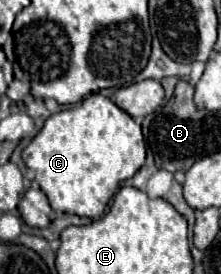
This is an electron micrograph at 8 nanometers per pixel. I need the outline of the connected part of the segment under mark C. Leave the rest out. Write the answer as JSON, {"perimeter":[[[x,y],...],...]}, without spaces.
{"perimeter":[[[92,93],[87,99],[79,101],[77,105],[51,115],[45,121],[41,133],[37,133],[33,141],[23,149],[21,157],[27,169],[35,173],[35,181],[39,183],[41,191],[47,195],[49,205],[55,211],[99,219],[109,199],[119,189],[119,183],[133,177],[145,163],[146,146],[144,137],[141,135],[141,125],[137,125],[109,97],[103,97],[101,93]]]}

